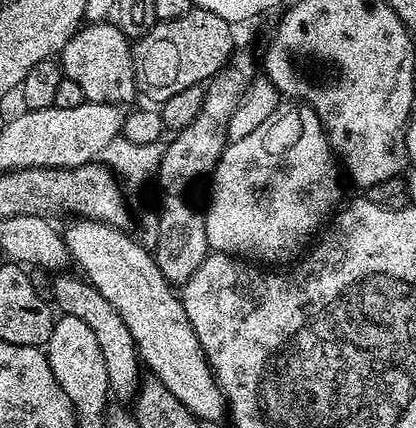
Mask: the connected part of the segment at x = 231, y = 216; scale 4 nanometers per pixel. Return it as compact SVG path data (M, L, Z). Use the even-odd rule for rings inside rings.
M306 103L278 104L259 127L244 138L237 138L228 144L210 175L211 198L203 213L208 250L230 253L267 267L283 267L294 262L340 204L339 173L341 177L340 166L333 156L331 142L327 140L327 132L323 130L319 116Z

